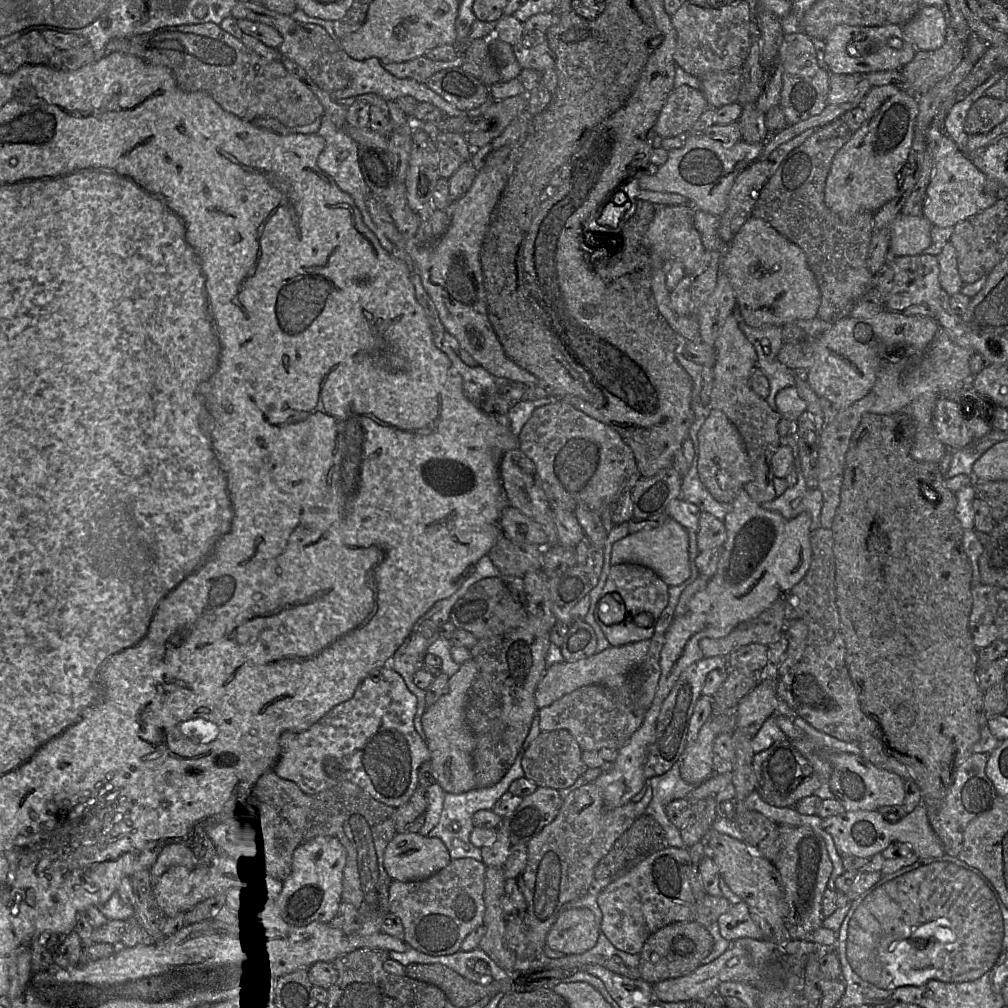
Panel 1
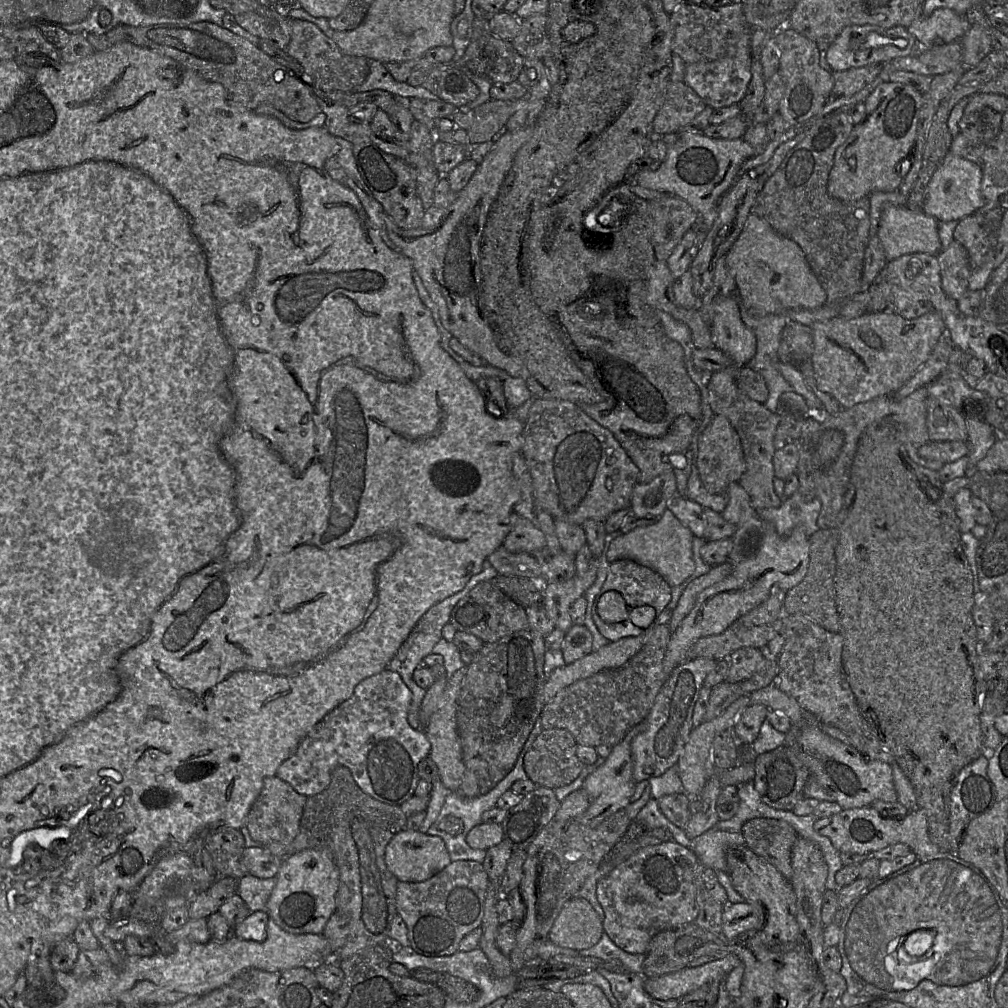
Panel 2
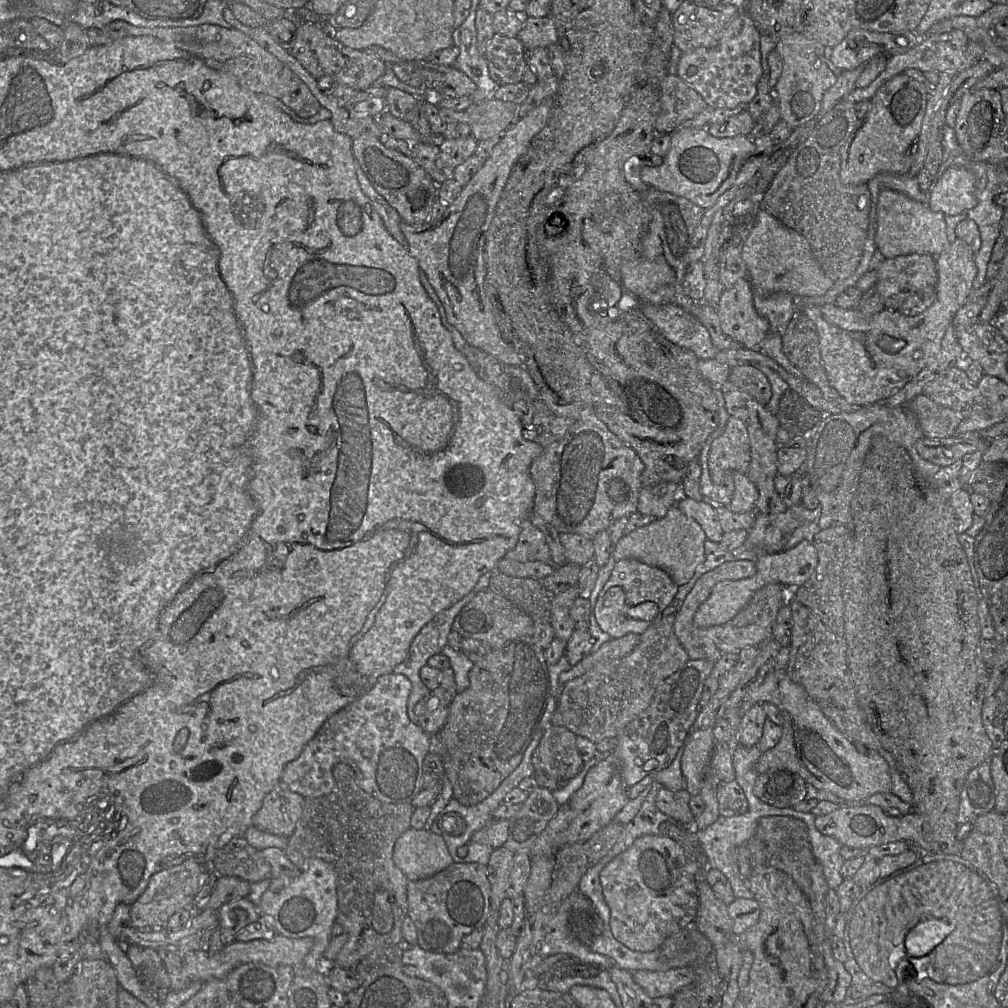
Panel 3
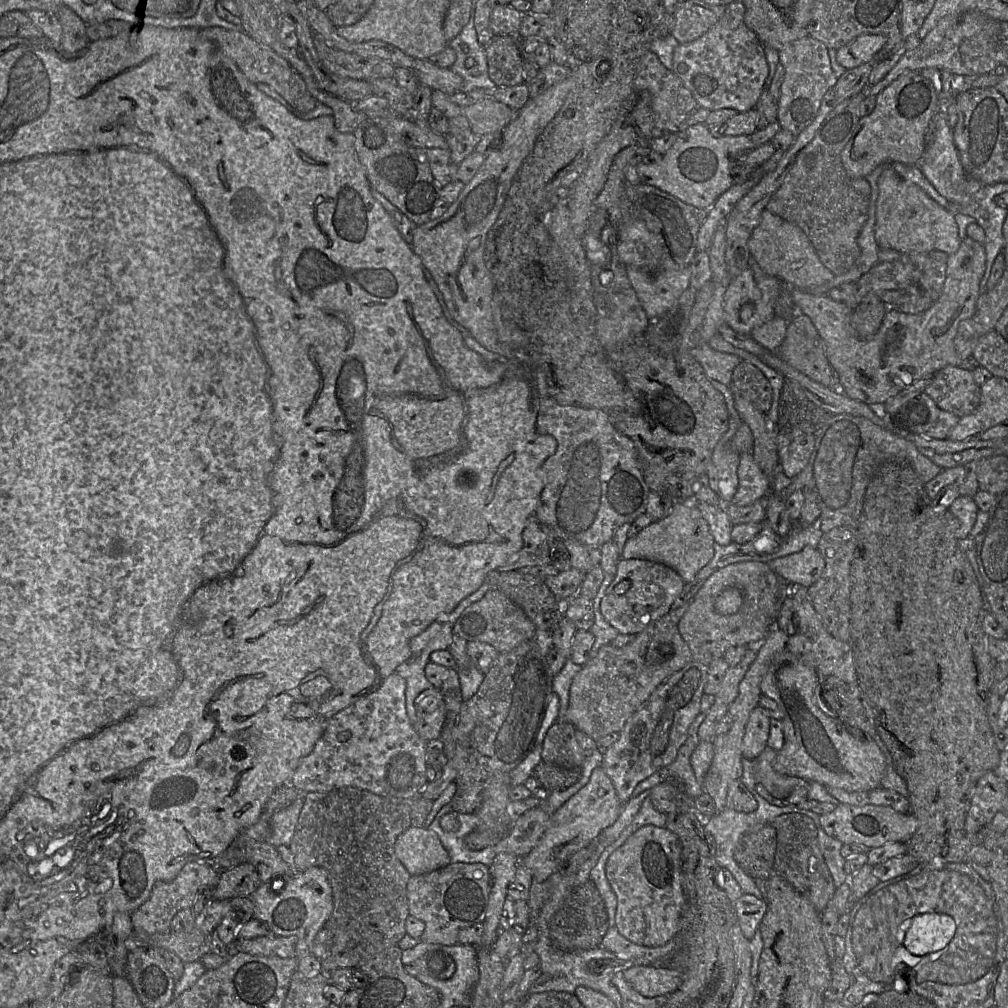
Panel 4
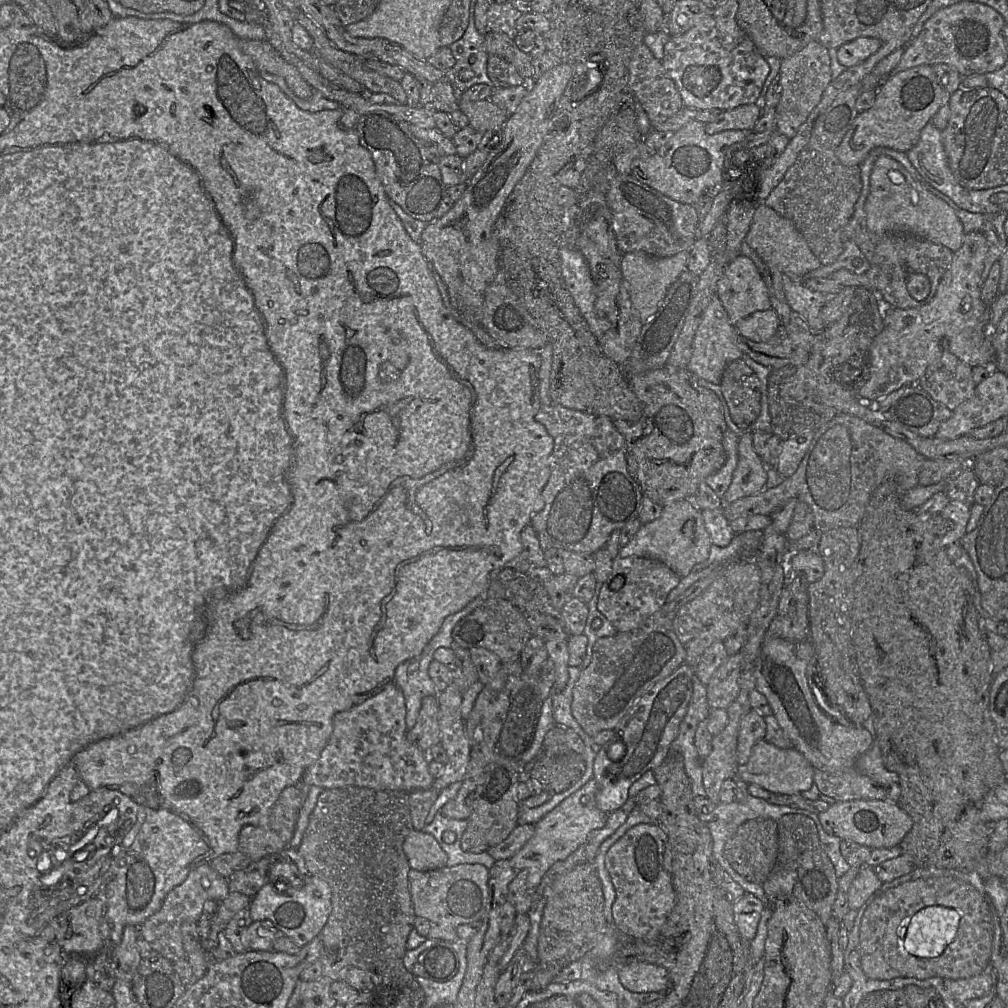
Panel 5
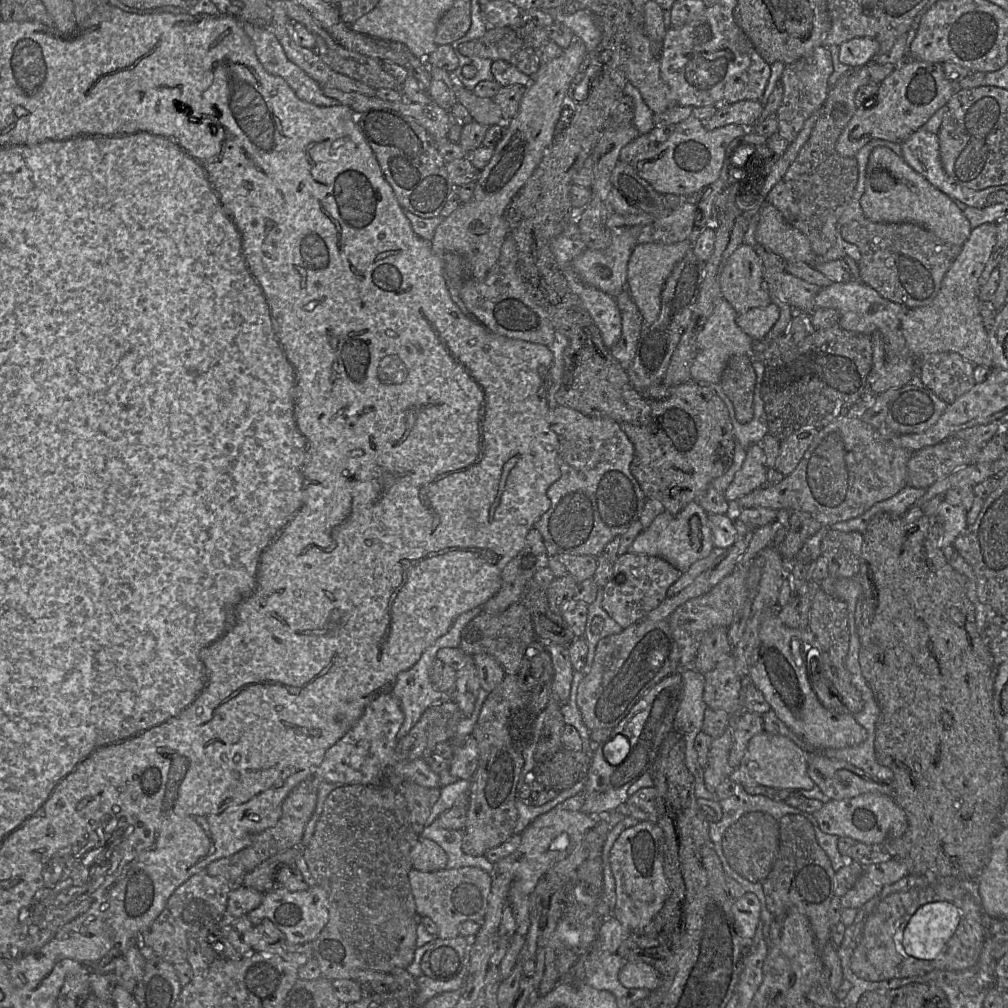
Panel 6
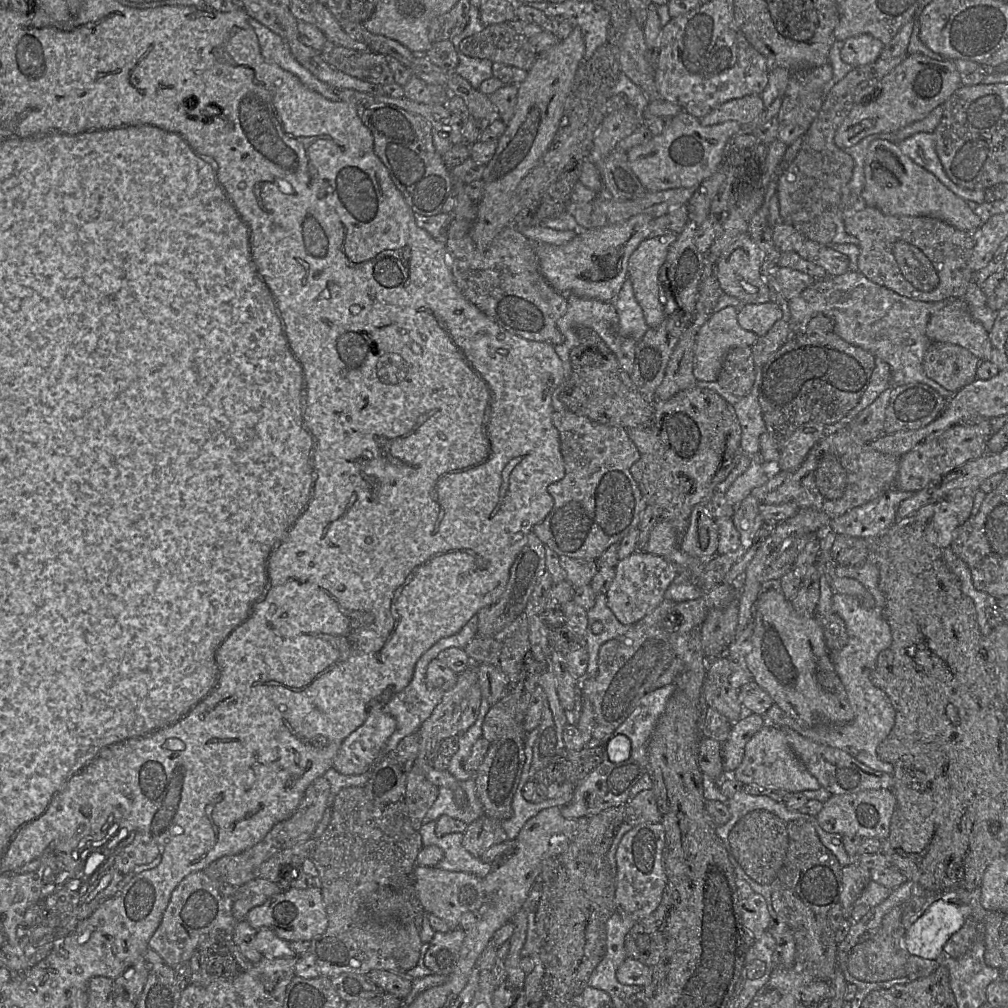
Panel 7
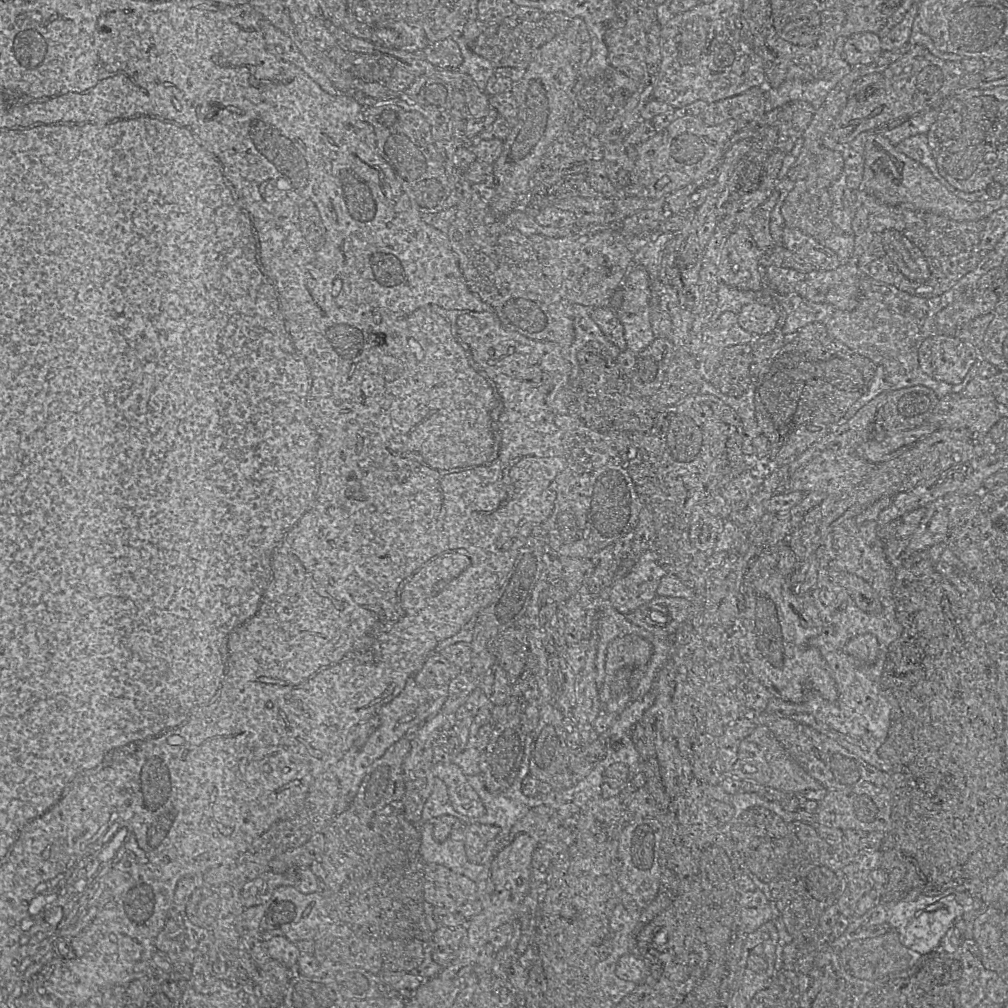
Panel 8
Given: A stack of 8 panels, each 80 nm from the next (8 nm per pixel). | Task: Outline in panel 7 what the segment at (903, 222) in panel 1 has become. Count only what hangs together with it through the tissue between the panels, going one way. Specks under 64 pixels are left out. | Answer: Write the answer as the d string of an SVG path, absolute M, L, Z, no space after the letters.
M881 139L872 141L865 156L864 176L862 197L866 205L876 207L886 215L936 218L962 231L975 231L982 223L965 200L904 155L898 143Z

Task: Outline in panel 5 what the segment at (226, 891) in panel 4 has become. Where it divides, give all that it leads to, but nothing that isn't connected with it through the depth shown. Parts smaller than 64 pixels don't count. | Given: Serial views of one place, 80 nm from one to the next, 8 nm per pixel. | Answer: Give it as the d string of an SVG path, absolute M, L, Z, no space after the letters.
M268 856L235 872L228 878L229 891L254 897L269 881L269 868L280 857Z

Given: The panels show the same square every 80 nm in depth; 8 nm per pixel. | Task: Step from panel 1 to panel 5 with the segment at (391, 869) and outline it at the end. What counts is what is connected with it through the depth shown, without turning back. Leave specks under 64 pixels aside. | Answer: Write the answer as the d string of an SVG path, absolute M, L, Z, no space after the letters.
M413 829L403 843L412 870L427 872L447 867L448 855L429 833Z

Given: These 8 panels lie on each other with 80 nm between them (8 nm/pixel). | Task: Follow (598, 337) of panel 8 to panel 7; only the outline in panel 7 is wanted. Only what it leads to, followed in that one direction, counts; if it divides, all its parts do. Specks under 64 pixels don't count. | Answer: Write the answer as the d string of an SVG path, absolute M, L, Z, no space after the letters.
M574 294L566 295L568 299L567 311L557 321L557 327L564 336L564 342L555 345L555 352L562 361L564 369L564 380L570 375L570 351L579 344L577 337L577 328L589 327L593 329L608 346L608 348L616 354L621 346L623 338L618 334L619 317L613 301L601 301L580 297Z

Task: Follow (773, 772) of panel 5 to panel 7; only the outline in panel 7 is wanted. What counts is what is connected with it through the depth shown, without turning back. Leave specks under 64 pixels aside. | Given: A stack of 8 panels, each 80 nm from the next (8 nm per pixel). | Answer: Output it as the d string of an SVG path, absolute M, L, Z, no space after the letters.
M774 726L763 727L747 742L740 765L728 776L741 784L757 784L765 788L780 788L789 793L821 788L818 780L811 775L792 751L784 731Z

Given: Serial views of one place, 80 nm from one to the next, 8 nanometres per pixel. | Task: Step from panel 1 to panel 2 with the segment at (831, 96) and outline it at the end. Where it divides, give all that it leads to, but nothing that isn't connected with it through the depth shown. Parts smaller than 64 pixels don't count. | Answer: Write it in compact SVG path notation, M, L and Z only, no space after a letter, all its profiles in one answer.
M871 64L844 71L832 72L832 97L851 96L870 84L879 75L883 64Z

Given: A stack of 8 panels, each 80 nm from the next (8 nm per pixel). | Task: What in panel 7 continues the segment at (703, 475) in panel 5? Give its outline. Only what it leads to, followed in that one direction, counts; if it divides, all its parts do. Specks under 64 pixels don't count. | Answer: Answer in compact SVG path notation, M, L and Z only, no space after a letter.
M695 386L677 393L666 401L653 400L653 403L654 420L651 425L645 428L626 428L630 439L633 441L640 453L640 458L631 466L630 471L640 488L646 504L657 506L658 509L660 509L660 520L666 520L671 523L678 535L678 539L681 540L688 530L693 507L699 503L705 504L711 492L716 489L719 481L736 465L737 460L742 453L740 447L741 426L733 406L710 389Z

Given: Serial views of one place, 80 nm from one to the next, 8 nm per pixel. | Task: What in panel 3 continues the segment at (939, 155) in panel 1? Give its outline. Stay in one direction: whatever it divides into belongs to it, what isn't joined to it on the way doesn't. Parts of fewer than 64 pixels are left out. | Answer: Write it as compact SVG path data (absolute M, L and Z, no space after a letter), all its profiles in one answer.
M949 167L936 178L928 191L928 207L934 212L945 216L959 215L974 208L978 200L975 195L975 176L965 168Z

